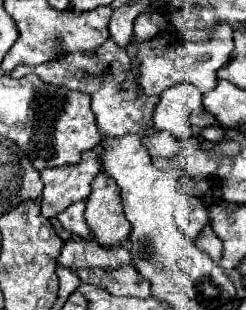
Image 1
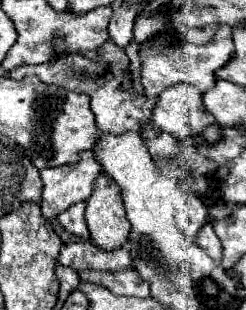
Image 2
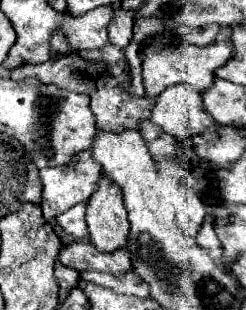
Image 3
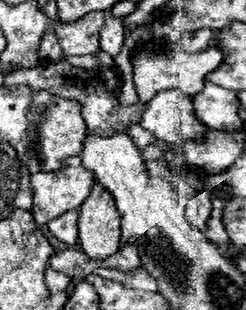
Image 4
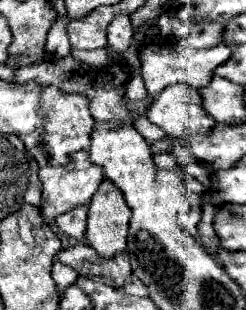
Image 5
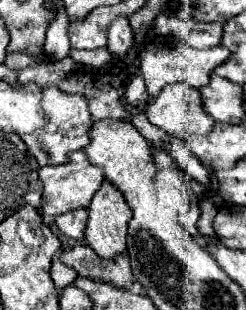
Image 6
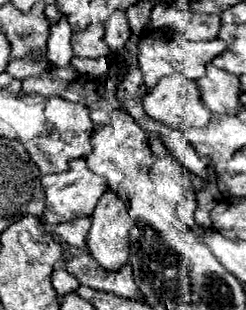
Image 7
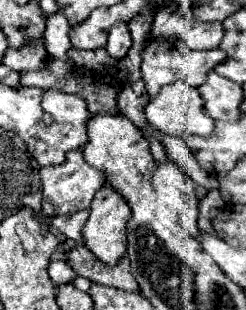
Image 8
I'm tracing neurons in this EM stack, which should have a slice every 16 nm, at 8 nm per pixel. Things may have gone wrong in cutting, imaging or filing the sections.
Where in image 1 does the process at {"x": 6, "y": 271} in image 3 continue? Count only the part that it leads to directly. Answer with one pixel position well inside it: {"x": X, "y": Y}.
{"x": 31, "y": 246}

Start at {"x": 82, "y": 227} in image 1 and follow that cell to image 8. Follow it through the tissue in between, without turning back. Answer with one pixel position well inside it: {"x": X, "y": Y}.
{"x": 72, "y": 225}

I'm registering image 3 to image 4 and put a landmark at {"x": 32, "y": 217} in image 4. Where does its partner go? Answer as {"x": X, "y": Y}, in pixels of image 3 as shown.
{"x": 40, "y": 211}

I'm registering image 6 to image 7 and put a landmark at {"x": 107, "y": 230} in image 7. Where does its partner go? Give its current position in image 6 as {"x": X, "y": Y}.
{"x": 104, "y": 222}

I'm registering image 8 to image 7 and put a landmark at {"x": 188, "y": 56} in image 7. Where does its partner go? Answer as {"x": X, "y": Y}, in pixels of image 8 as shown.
{"x": 191, "y": 64}

